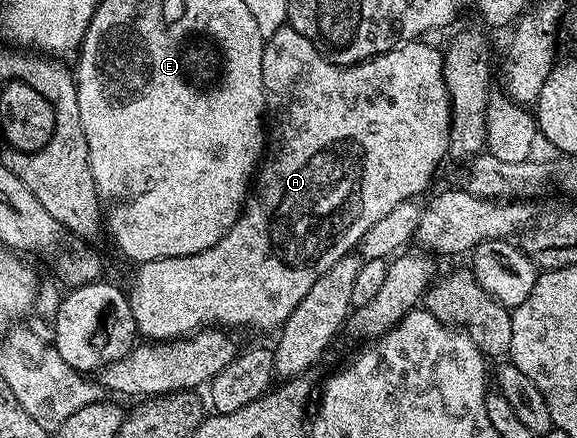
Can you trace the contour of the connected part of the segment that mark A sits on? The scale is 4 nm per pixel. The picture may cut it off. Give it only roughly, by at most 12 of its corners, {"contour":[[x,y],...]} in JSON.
{"contour":[[265,38],[233,227],[127,285],[153,342],[280,331],[445,162],[442,51]]}

